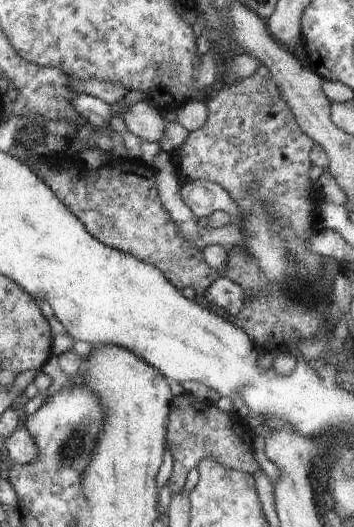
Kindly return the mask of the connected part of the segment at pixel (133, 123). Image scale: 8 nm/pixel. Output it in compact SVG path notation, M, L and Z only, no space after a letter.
M147 101L129 105L123 113L127 129L144 140L160 142L166 132L166 122L158 111L155 111Z

